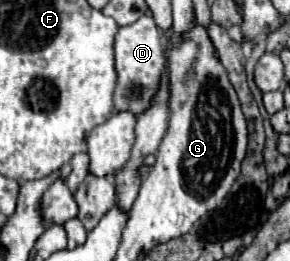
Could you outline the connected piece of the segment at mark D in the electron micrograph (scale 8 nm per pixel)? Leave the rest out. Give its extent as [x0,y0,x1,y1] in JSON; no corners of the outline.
[114,16,166,116]

